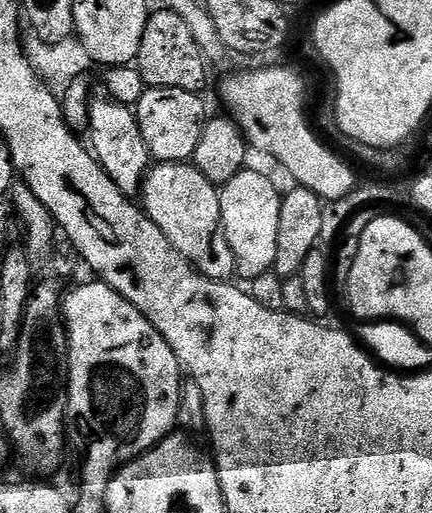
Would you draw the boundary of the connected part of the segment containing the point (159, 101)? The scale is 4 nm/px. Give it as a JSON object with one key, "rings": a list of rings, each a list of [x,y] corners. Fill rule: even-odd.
{"rings":[[[150,87],[144,91],[141,99],[135,104],[135,114],[139,121],[139,129],[143,133],[143,141],[147,145],[150,156],[157,163],[183,163],[192,160],[195,145],[199,143],[201,136],[201,128],[207,119],[205,103],[201,98],[202,96],[196,91]]]}

